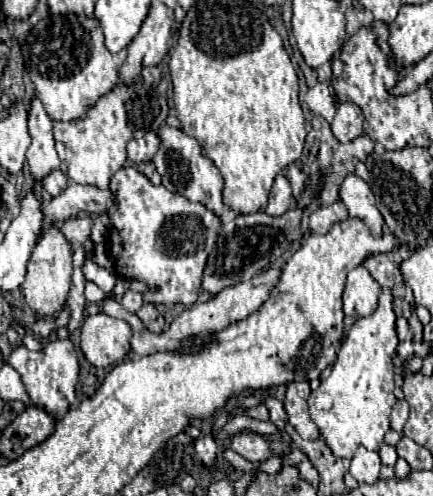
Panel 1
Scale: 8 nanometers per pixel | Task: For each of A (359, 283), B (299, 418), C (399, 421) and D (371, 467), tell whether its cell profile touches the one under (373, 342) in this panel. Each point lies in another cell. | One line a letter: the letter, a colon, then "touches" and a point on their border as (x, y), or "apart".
A: touches (373, 311)
B: touches (310, 415)
C: touches (390, 413)
D: touches (364, 447)

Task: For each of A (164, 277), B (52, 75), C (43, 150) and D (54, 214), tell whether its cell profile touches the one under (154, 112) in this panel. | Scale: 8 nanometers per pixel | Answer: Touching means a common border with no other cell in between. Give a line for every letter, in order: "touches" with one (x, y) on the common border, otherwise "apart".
A: touches (115, 173)
B: touches (89, 107)
C: touches (55, 145)
D: touches (90, 185)

